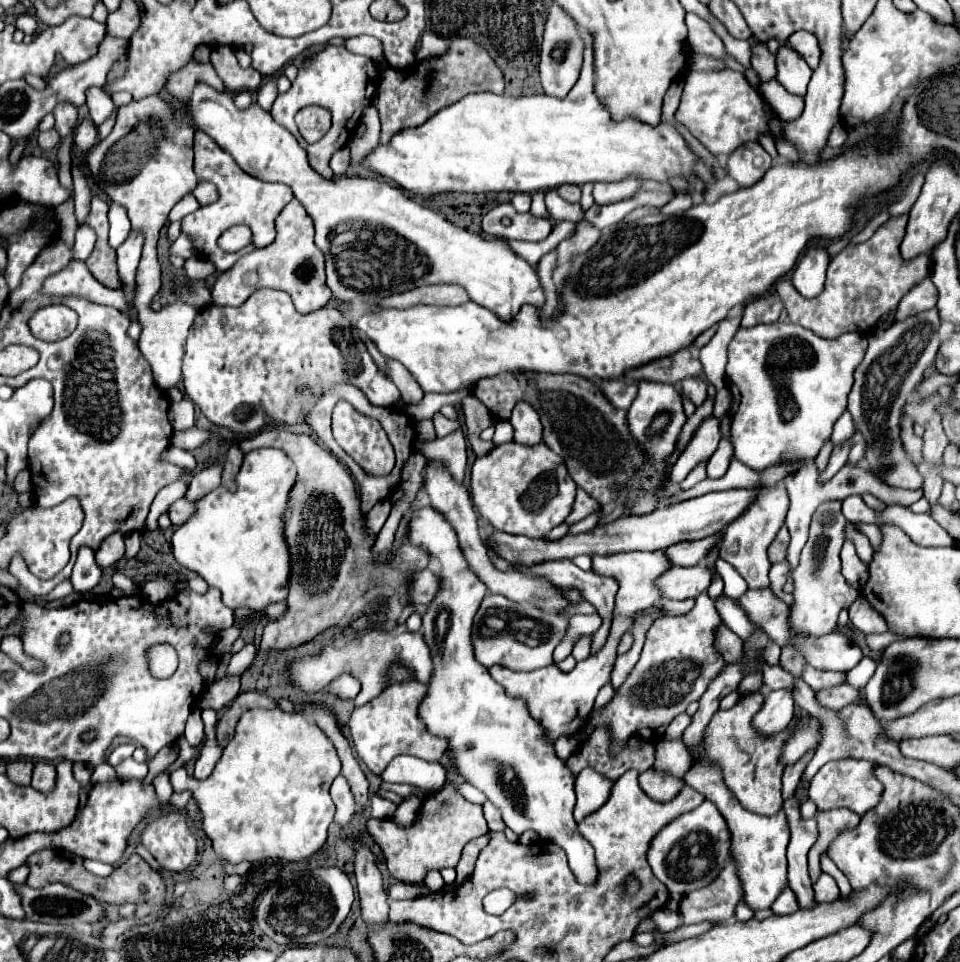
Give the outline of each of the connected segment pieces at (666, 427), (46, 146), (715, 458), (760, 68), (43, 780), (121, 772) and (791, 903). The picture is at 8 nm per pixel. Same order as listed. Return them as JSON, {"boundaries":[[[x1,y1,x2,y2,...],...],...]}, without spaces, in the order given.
{"boundaries":[[[641,380,639,394,627,412,627,420,631,426,631,434,635,434,637,442,655,460,655,470,663,470,663,458,667,458,667,454,675,450,675,438,679,436,679,430,683,422,687,420,683,414,683,402,681,402,681,394,677,392,677,388,671,384,663,384,663,382]],[[49,130,49,132,39,132,37,140,39,140,39,146,41,146,43,150,51,150,51,148,55,148,55,146,59,144,61,136,59,136,57,130]],[[723,438,717,452,707,462,707,476,709,478,721,478,727,472,731,456,733,456,733,446,727,438]],[[751,42,751,66,761,80,775,78,775,54,767,52,761,42]],[[41,760,35,762,31,786,37,788,37,790,51,790,53,782,55,782,55,766,47,764,47,762,41,762]],[[127,758,121,766,117,766,119,778,145,778,147,776,147,764,137,764,133,758]],[[791,888,783,890,783,894,779,894,779,898,773,902,771,906,773,914,783,916,783,914,793,914,799,910,799,904,795,902,795,894,791,894]]]}

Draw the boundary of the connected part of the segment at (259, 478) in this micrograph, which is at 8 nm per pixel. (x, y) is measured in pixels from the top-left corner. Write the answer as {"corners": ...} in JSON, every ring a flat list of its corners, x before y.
{"corners":[[257,448,247,452,243,456,241,470,235,476,237,492,231,492,225,484,221,484,213,492,195,502,195,512,173,534,173,558,187,570,197,572,209,586,219,588,225,606,229,606,231,610,249,608,259,612,269,604,285,600,291,578,291,552,285,538,285,512,289,506,289,492,293,490,295,482,295,466,281,450]]}

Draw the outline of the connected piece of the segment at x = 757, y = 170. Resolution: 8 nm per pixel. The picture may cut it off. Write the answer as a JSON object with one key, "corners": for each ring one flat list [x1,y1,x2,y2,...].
{"corners":[[759,142,741,146,739,150,735,150,735,154,729,156,727,162,729,170,727,174,735,178,743,188,759,182,769,168,771,168,771,156,761,148]]}

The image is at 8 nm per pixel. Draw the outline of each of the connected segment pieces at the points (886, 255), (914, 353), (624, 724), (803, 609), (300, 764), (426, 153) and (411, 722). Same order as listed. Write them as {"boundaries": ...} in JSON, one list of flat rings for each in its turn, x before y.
{"boundaries":[[[907,214,895,216,875,230,875,234,861,244,843,248,837,256,831,258,825,290,817,298,803,298,789,278,781,278,775,284,775,292,781,296,789,320,803,328,813,330,821,338,837,338,843,332,861,332,867,334,877,320,895,308,903,294,919,280,929,276,929,256,919,254,911,260,901,256,899,244,905,236]],[[927,310,927,312,919,312,915,316,909,316,905,320,895,320,885,332,877,332,873,330,869,334,869,346,865,350,865,358,863,362,857,366,855,370,855,384,849,392,849,406,847,410,853,416,855,428,857,432,863,436,867,448,865,448,865,456,863,456,863,466,869,466,869,470,883,480,887,486,893,488,921,488,923,484,923,476,917,470,917,464,911,462,907,458,907,452,903,448,901,442,901,416,903,416,903,408,909,402,911,394,915,392,915,388,919,386,919,382,923,380,923,370,933,364,937,350,939,350,939,310]],[[707,590,697,596,693,610,685,616,665,616,653,622,639,662,619,690,615,690,609,704,595,708,595,714,591,714,589,720,593,728,607,728,611,736,611,756,617,756,631,736,639,736,647,742,663,738,671,720,685,712,691,702,701,698,711,678,715,678,715,674,725,666,725,660,713,646,713,628,717,624,721,624,721,618,715,614,715,606]],[[825,502,819,506,811,520,809,540,801,552,801,562,795,568,793,584,795,584,795,604,791,606,791,628,795,634,811,634,811,636,823,636,835,630,837,616,843,608,851,606,855,598,859,596,857,590,853,590,845,578,841,576,841,560,839,550,843,546,843,526,847,520,841,514,841,502]],[[255,708,239,718,235,736,225,746,213,774,203,782,191,778,189,788,203,812,203,828,211,838,217,856,233,864,243,860,303,860,315,854,327,840,327,830,335,816,329,786,339,772,341,762,337,752,315,722,307,720,301,712]],[[590,45,583,53,579,80,565,98,551,98,547,94,521,98,491,92,467,94,459,102,431,116,425,124,393,134,387,144,379,144,375,150,371,150,359,166,373,170,403,190,421,196,445,192,537,192,557,188,561,184,615,182,625,176,657,182,667,182,671,176,695,176,697,156,689,150,673,124,647,126,633,118,611,122,607,108,601,106,593,92,593,62,593,48]],[[405,682,405,684,391,684,373,698,367,706,355,708,349,720,353,746,357,756,367,764,367,768,375,774,381,774,387,764,399,754,411,754,429,762,439,762,443,752,447,750,447,742,439,742,439,738,431,738,417,716,417,706,425,694,425,686,421,682]]]}

